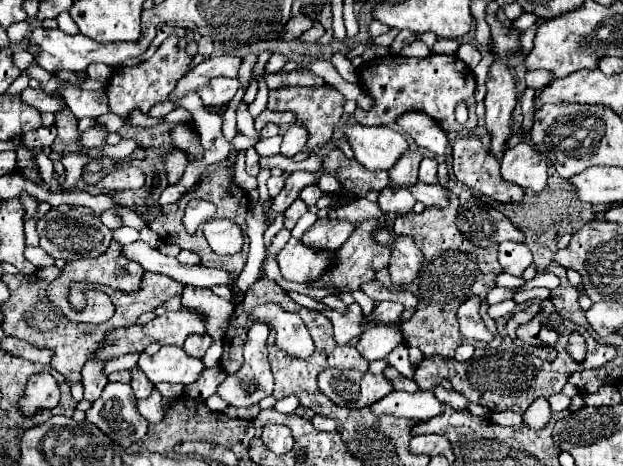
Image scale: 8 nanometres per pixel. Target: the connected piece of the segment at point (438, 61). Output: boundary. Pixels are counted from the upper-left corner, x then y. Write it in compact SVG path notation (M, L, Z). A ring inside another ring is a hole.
M383 56L371 62L363 62L357 68L363 88L375 100L371 110L355 110L355 118L363 126L387 126L395 124L395 120L405 112L425 112L429 114L445 132L455 132L461 128L475 128L475 78L467 64L457 56L427 56L427 58L405 58L405 56ZM457 102L465 102L469 110L469 118L465 124L455 120Z

